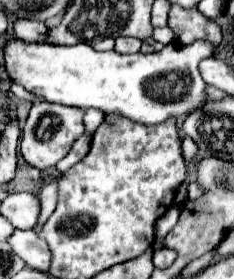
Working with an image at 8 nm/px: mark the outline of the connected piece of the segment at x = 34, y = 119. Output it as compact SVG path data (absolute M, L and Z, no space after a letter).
M50 102L34 104L28 114L28 120L24 124L22 138L20 138L20 152L22 152L24 160L38 170L56 166L56 162L62 160L70 152L72 144L84 134L82 116L84 116L84 110L74 110L70 106L58 106L58 104L50 104Z

